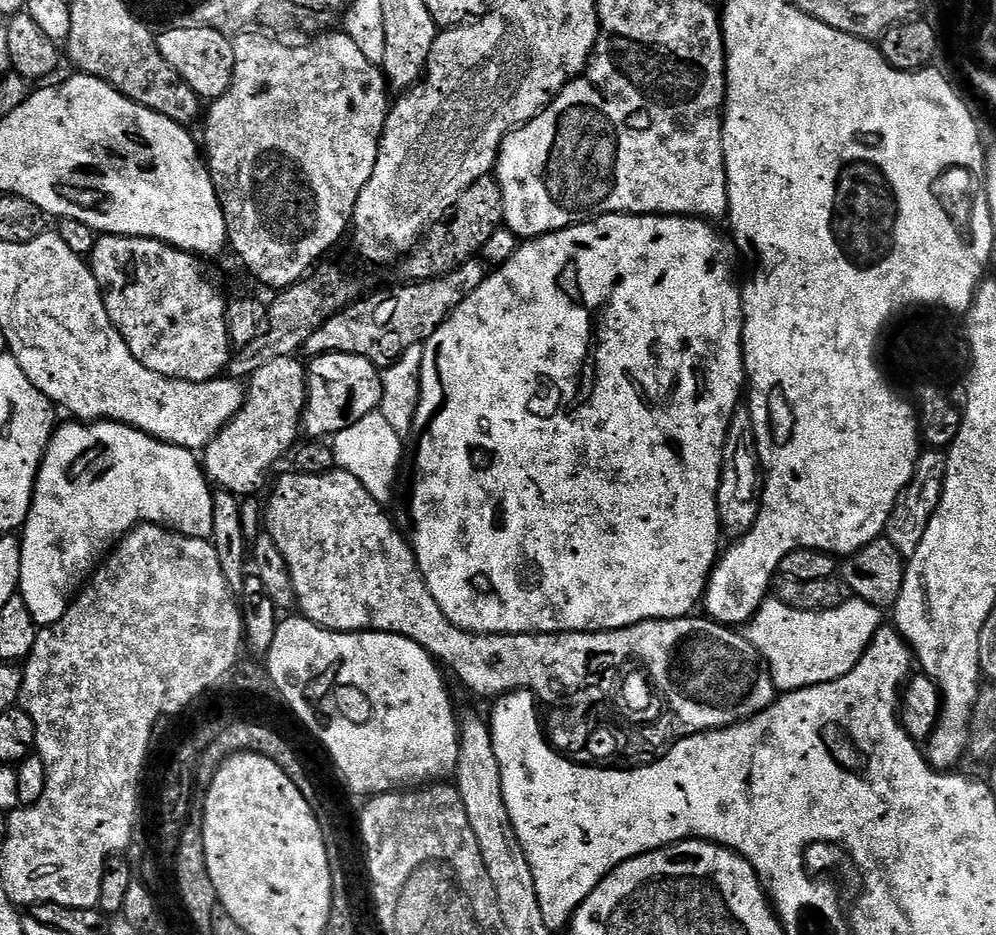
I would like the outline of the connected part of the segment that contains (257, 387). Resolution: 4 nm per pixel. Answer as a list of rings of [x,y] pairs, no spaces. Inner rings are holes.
[[[296,356],[274,358],[251,373],[252,381],[247,381],[244,403],[240,405],[238,414],[202,452],[202,467],[209,481],[217,489],[232,492],[238,498],[253,495],[257,491],[256,487],[259,486],[260,479],[271,470],[272,463],[282,459],[287,454],[288,447],[290,452],[293,445],[297,443],[296,435],[301,435],[302,432],[304,405],[308,398],[306,368],[298,361]]]

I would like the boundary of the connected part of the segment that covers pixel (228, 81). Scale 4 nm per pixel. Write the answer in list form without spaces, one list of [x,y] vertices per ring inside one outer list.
[[[165,28],[164,33],[156,36],[156,45],[160,47],[162,58],[166,58],[172,69],[205,101],[218,99],[232,85],[232,40],[213,28]]]

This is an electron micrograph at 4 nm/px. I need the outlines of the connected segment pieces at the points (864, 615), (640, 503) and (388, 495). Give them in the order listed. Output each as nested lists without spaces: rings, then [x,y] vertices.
[[[775,598],[765,599],[764,604],[756,611],[756,615],[746,625],[748,641],[756,647],[768,671],[772,674],[773,685],[781,693],[796,692],[802,688],[813,688],[826,682],[834,682],[842,678],[859,662],[876,631],[882,627],[881,609],[870,602],[849,598],[842,606],[831,608],[825,612],[803,612],[786,606],[781,600]]]
[[[613,214],[613,215],[610,215],[610,216],[597,216],[597,217],[596,217],[596,219],[595,219],[595,220],[588,220],[588,221],[587,221],[587,222],[586,222],[586,223],[584,223],[584,224],[571,224],[571,226],[570,226],[570,227],[568,227],[568,228],[564,228],[564,229],[563,229],[563,230],[562,230],[562,231],[560,231],[560,232],[551,232],[551,233],[550,233],[550,234],[546,234],[546,235],[545,235],[545,236],[537,236],[537,237],[535,237],[535,238],[528,238],[528,239],[525,239],[525,240],[524,240],[524,241],[523,241],[523,243],[521,243],[521,244],[520,244],[520,245],[519,245],[519,247],[517,247],[517,250],[516,250],[516,252],[515,252],[515,253],[514,253],[514,254],[513,254],[513,256],[512,256],[512,257],[510,257],[510,258],[509,258],[509,260],[508,260],[508,261],[506,261],[506,263],[504,263],[504,264],[502,264],[502,265],[499,265],[499,267],[497,267],[497,268],[496,268],[496,269],[495,269],[495,270],[492,270],[492,271],[489,271],[489,272],[488,272],[488,273],[487,273],[487,275],[485,275],[485,278],[484,278],[484,281],[483,281],[483,282],[482,282],[482,286],[478,286],[478,290],[474,290],[474,294],[470,294],[470,298],[466,298],[466,299],[465,299],[465,300],[464,300],[464,301],[463,301],[463,302],[462,302],[462,303],[461,303],[461,304],[459,304],[459,305],[458,305],[458,306],[457,306],[457,308],[456,308],[456,309],[455,309],[455,310],[453,310],[453,311],[452,311],[452,312],[451,312],[451,314],[449,314],[449,315],[448,315],[448,317],[447,317],[447,318],[446,318],[446,319],[444,319],[444,321],[443,321],[443,322],[442,322],[442,326],[438,326],[438,330],[434,330],[434,334],[433,334],[433,335],[432,335],[432,336],[430,336],[430,337],[428,337],[428,339],[427,339],[427,341],[426,341],[426,343],[425,343],[425,344],[424,344],[424,345],[423,345],[423,347],[424,347],[424,361],[423,361],[423,362],[422,362],[422,366],[421,366],[421,372],[420,372],[420,377],[419,377],[419,378],[420,378],[420,394],[421,394],[421,397],[422,397],[422,399],[421,399],[421,401],[420,401],[420,403],[419,403],[419,413],[418,413],[418,416],[419,416],[419,419],[420,419],[420,420],[421,420],[421,421],[423,421],[423,419],[424,419],[424,420],[428,420],[428,425],[426,425],[426,426],[425,426],[425,428],[424,428],[424,433],[422,433],[422,434],[421,434],[421,436],[420,436],[420,445],[418,445],[418,446],[417,446],[417,448],[416,448],[416,464],[417,464],[417,466],[418,466],[418,467],[420,467],[420,469],[418,469],[418,470],[417,470],[417,472],[416,472],[416,481],[414,481],[414,482],[413,482],[413,484],[412,484],[412,536],[411,536],[411,535],[410,535],[410,547],[411,547],[411,549],[412,549],[412,551],[413,551],[413,552],[415,552],[415,554],[416,554],[416,564],[417,564],[417,565],[418,565],[418,566],[419,566],[419,567],[420,567],[420,572],[421,572],[421,574],[423,574],[423,576],[424,576],[424,580],[425,580],[425,582],[427,582],[427,583],[428,583],[428,589],[429,589],[429,590],[430,590],[430,594],[431,594],[431,595],[432,595],[432,596],[433,596],[433,598],[434,598],[434,599],[435,599],[435,600],[436,600],[436,601],[437,601],[437,602],[438,602],[438,606],[439,606],[439,607],[440,607],[440,609],[441,609],[441,610],[442,610],[442,614],[446,614],[446,618],[447,618],[447,619],[448,619],[448,620],[449,620],[449,621],[450,621],[450,623],[451,623],[451,624],[457,624],[457,626],[458,626],[458,627],[460,627],[460,628],[464,628],[464,629],[465,629],[465,630],[467,630],[467,631],[468,631],[468,632],[485,632],[485,633],[486,633],[486,635],[488,635],[488,636],[501,636],[501,635],[502,635],[502,634],[518,634],[518,633],[519,633],[519,632],[530,632],[530,633],[534,633],[534,632],[609,632],[609,631],[610,631],[610,630],[618,630],[618,629],[619,629],[619,628],[629,628],[629,627],[630,627],[630,626],[634,626],[634,625],[635,625],[635,624],[641,624],[641,622],[642,622],[642,621],[644,621],[644,620],[680,620],[680,619],[681,619],[681,618],[682,618],[682,617],[683,617],[683,616],[686,616],[686,615],[689,615],[689,613],[691,613],[691,612],[692,612],[692,611],[693,611],[693,609],[695,609],[695,608],[692,608],[692,607],[694,607],[694,606],[695,606],[695,604],[696,604],[696,607],[697,607],[697,605],[699,605],[699,604],[700,604],[700,603],[701,603],[701,600],[702,600],[702,597],[703,597],[703,595],[704,595],[704,593],[705,593],[705,591],[706,591],[706,589],[707,589],[707,587],[708,587],[708,577],[709,577],[709,576],[711,576],[711,574],[712,574],[712,569],[713,569],[713,568],[715,568],[715,567],[716,567],[716,562],[717,562],[717,559],[718,559],[718,553],[719,553],[719,552],[720,552],[720,551],[721,551],[721,548],[720,548],[720,544],[719,544],[719,540],[720,540],[720,536],[721,536],[721,537],[722,537],[722,529],[721,529],[721,525],[720,525],[720,516],[719,516],[719,502],[718,502],[718,500],[717,500],[717,492],[718,492],[718,490],[719,490],[719,486],[720,486],[720,471],[721,471],[721,470],[722,470],[722,468],[723,468],[723,450],[724,450],[724,447],[725,447],[725,446],[726,446],[726,440],[727,440],[727,434],[728,434],[728,427],[729,427],[729,426],[730,426],[730,424],[731,424],[731,420],[732,420],[732,416],[733,416],[733,415],[734,415],[734,413],[735,413],[735,412],[736,412],[736,410],[737,410],[737,408],[739,408],[739,407],[741,407],[741,404],[742,404],[742,400],[740,400],[740,391],[742,391],[742,390],[743,390],[743,388],[744,388],[744,384],[745,384],[745,388],[746,388],[746,369],[745,369],[745,366],[744,366],[744,322],[743,322],[743,319],[742,319],[742,296],[741,296],[741,293],[740,293],[740,292],[739,292],[739,291],[738,291],[738,284],[737,284],[737,288],[736,288],[736,284],[735,284],[735,282],[734,282],[734,281],[732,281],[732,276],[731,276],[731,272],[732,272],[732,252],[733,252],[733,253],[734,253],[734,248],[733,248],[733,245],[732,245],[732,244],[731,244],[731,243],[729,243],[729,241],[728,241],[728,244],[729,244],[729,245],[728,245],[728,244],[727,244],[727,242],[726,242],[726,241],[724,241],[724,240],[723,240],[723,238],[722,238],[722,237],[720,237],[720,236],[719,236],[719,234],[718,234],[718,233],[716,233],[716,232],[715,232],[715,230],[714,230],[714,229],[712,229],[712,228],[715,228],[715,227],[713,227],[713,225],[712,225],[712,224],[711,224],[711,223],[709,223],[709,221],[707,221],[707,220],[705,220],[705,219],[703,219],[703,218],[697,218],[697,217],[695,217],[695,216],[630,216],[630,215],[627,215],[627,214]]]
[[[380,410],[366,414],[366,418],[346,426],[346,430],[335,433],[330,440],[336,468],[354,474],[366,491],[385,506],[391,505],[392,495],[396,492],[396,479],[400,476],[400,463],[404,460],[404,445],[405,441]]]

